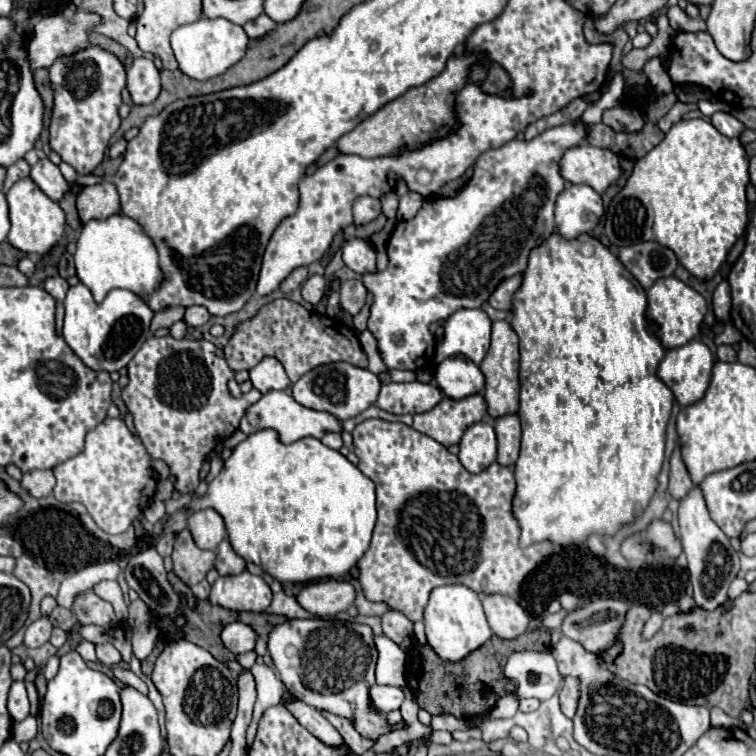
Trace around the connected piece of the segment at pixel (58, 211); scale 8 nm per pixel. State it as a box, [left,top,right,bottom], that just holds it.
[8,178,64,254]

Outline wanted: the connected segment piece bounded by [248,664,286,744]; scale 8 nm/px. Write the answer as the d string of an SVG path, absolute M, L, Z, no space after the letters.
M254 664L252 674L256 678L256 686L258 686L258 700L254 706L254 718L252 724L248 728L248 744L254 742L256 736L256 728L258 728L258 720L264 716L264 712L276 704L282 702L282 696L286 692L286 686L282 684L282 680L276 676L276 672L272 668L268 668L266 664Z

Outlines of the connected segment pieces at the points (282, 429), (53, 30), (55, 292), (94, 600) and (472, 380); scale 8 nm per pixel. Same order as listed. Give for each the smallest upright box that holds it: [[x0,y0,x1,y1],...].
[[240,390,342,444],[28,10,102,68],[44,276,68,330],[72,588,116,626],[436,358,484,400]]

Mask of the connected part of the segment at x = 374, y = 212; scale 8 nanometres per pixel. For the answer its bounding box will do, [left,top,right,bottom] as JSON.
[352,196,380,226]

